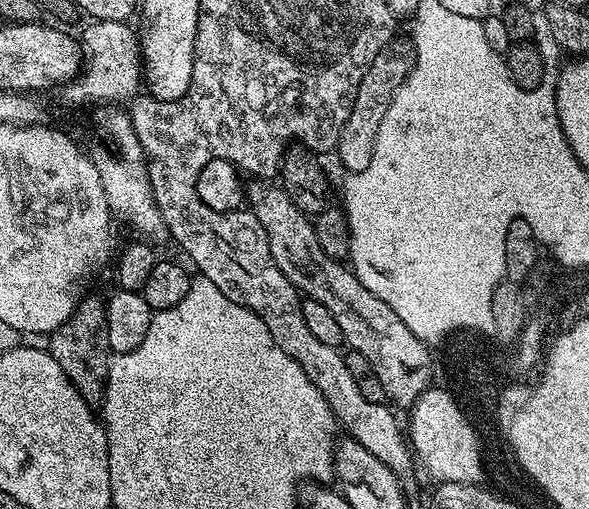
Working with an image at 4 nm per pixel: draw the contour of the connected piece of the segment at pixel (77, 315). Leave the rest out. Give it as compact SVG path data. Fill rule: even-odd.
M83 298L57 329L49 332L48 350L50 356L64 369L68 381L91 405L101 404L106 393L106 378L110 368L112 352L108 341L108 321L106 320L106 303L98 299Z

